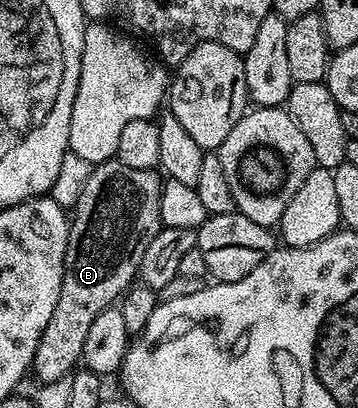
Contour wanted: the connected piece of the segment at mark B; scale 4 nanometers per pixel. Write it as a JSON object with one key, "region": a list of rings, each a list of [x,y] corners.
{"region":[[[115,158],[93,167],[90,178],[82,190],[82,198],[78,198],[70,216],[62,294],[58,294],[58,306],[54,306],[54,315],[50,317],[50,322],[46,322],[46,330],[42,330],[38,350],[32,359],[31,371],[34,376],[36,372],[37,381],[62,380],[71,377],[72,373],[77,371],[86,346],[86,333],[90,330],[94,318],[98,318],[102,310],[113,307],[137,279],[146,249],[150,247],[150,242],[154,242],[162,227],[161,183],[162,176],[159,171],[136,170],[134,166],[126,166]]]}

